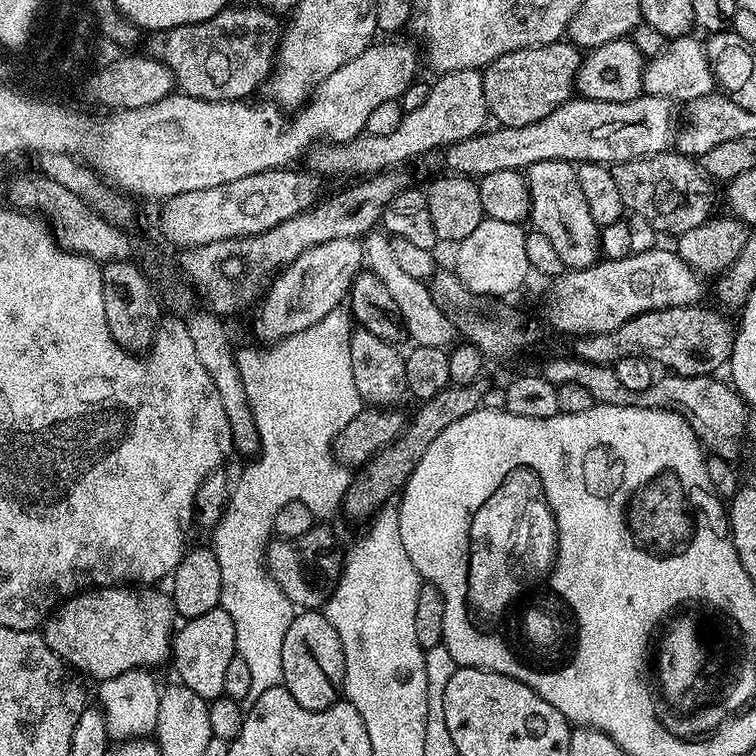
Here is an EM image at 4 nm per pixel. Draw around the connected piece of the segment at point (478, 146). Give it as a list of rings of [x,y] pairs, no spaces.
[[[641,94],[630,102],[602,102],[573,98],[558,110],[546,114],[530,126],[493,127],[477,135],[449,144],[446,149],[448,164],[453,173],[479,178],[494,174],[494,170],[526,170],[534,162],[566,160],[582,164],[614,165],[644,156],[657,156],[670,148],[668,119],[673,105],[663,96]]]

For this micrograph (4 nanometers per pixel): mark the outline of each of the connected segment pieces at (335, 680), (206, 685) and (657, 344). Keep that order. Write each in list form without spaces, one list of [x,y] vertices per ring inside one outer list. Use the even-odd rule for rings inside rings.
[[[304,610],[293,615],[290,630],[282,642],[282,687],[302,706],[311,712],[326,710],[341,699],[344,686],[344,647],[338,630],[330,626],[323,611]]]
[[[219,607],[206,610],[206,614],[198,614],[198,618],[184,620],[179,625],[172,638],[170,664],[176,667],[176,672],[180,675],[179,683],[183,687],[194,691],[199,698],[211,702],[224,695],[222,681],[230,658],[237,655],[234,622],[230,614],[226,614],[226,610]]]
[[[689,306],[686,308],[663,308],[652,312],[643,312],[630,318],[622,326],[610,333],[600,333],[597,336],[586,336],[575,341],[575,355],[582,360],[589,360],[595,364],[615,365],[616,361],[627,356],[643,356],[661,369],[671,370],[678,376],[711,376],[719,373],[719,368],[729,363],[732,359],[732,344],[736,341],[737,329],[723,316],[723,311],[715,312],[712,308]]]

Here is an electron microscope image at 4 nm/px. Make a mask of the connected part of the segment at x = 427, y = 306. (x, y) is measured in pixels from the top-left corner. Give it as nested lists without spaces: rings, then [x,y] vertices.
[[[373,230],[363,237],[364,246],[364,268],[373,272],[386,286],[387,292],[394,297],[394,302],[398,310],[402,310],[404,319],[404,330],[407,339],[413,345],[434,346],[435,348],[451,349],[457,343],[458,333],[452,322],[434,306],[432,295],[424,280],[414,278],[413,275],[406,274],[398,266],[396,255],[393,255],[393,249],[390,239],[383,231]]]

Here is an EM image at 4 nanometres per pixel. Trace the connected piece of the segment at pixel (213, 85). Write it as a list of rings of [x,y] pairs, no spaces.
[[[229,6],[220,12],[214,18],[209,20],[203,20],[197,24],[183,24],[182,26],[174,26],[173,28],[161,28],[153,31],[152,36],[148,40],[148,48],[146,48],[147,55],[151,56],[153,60],[158,61],[160,64],[164,64],[168,67],[168,73],[172,75],[175,87],[179,89],[183,95],[193,96],[199,100],[227,100],[229,102],[240,102],[255,90],[256,86],[264,79],[269,77],[270,71],[274,66],[274,59],[276,55],[276,49],[278,47],[278,37],[281,35],[282,28],[278,23],[276,25],[277,17],[271,12],[265,12],[263,8],[259,6],[253,6],[253,8],[235,8],[235,6]]]

